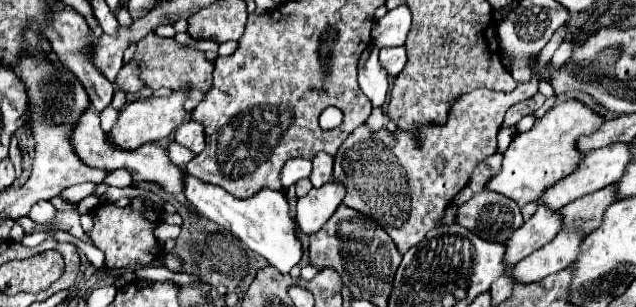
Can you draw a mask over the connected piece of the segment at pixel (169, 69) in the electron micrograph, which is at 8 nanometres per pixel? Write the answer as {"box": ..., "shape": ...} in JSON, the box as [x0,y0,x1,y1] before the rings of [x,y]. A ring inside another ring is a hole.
{"box":[114,33,214,111],"shape":[[[148,33],[144,39],[138,41],[134,59],[118,71],[114,83],[118,89],[122,89],[126,93],[136,93],[144,85],[152,87],[152,89],[168,87],[172,91],[176,91],[178,87],[190,85],[190,87],[194,87],[194,93],[190,93],[190,99],[186,101],[186,109],[194,111],[194,107],[198,107],[198,103],[204,101],[204,97],[208,95],[208,91],[212,87],[212,69],[214,69],[214,63],[208,61],[202,51],[182,47],[174,39],[162,39],[156,33]]]}

